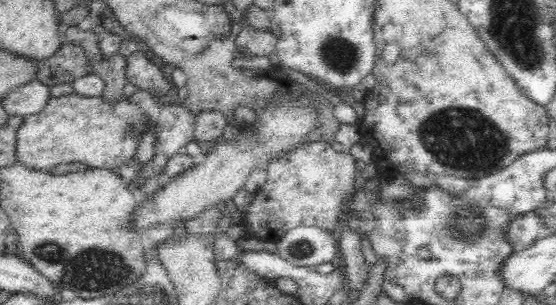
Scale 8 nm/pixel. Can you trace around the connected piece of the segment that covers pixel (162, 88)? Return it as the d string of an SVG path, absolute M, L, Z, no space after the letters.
M134 51L126 61L125 75L128 83L138 90L148 91L154 99L168 95L172 83L164 78L160 68L148 60L146 55L141 51Z

